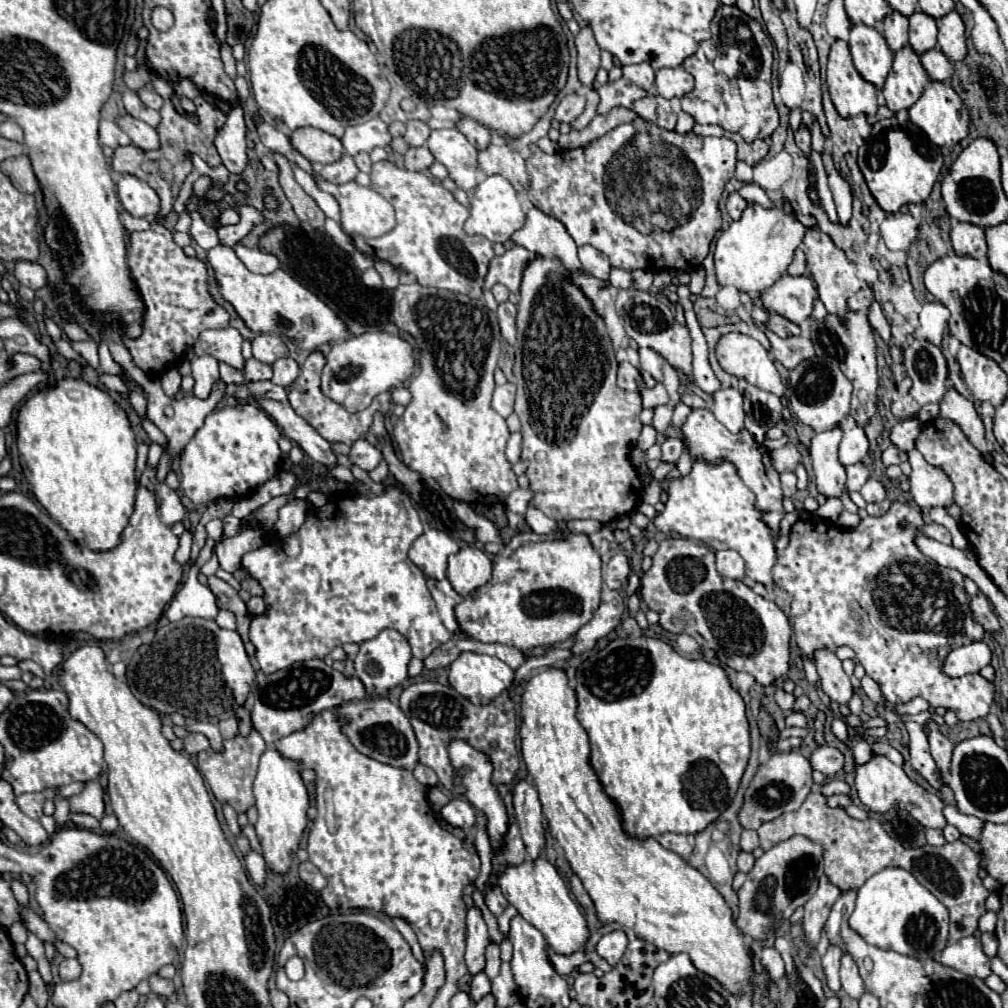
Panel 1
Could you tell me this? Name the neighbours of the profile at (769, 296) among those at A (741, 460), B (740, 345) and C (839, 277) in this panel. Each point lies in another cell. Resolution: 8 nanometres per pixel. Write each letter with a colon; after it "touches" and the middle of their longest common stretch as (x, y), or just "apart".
A: apart
B: apart
C: touches (814, 284)

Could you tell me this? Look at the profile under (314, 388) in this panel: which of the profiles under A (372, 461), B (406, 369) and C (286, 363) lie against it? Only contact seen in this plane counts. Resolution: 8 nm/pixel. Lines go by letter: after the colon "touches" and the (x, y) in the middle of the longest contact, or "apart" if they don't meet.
A: touches (356, 440)
B: touches (338, 402)
C: touches (296, 377)

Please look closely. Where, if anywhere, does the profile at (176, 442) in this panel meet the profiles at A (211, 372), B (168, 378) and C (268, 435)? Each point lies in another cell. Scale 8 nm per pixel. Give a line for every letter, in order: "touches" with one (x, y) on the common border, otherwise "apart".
A: touches (208, 393)
B: touches (164, 391)
C: touches (195, 432)

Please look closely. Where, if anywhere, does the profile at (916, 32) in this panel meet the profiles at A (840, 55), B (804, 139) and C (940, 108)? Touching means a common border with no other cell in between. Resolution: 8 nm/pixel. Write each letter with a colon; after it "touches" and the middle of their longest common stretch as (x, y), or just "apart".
A: apart
B: apart
C: apart

